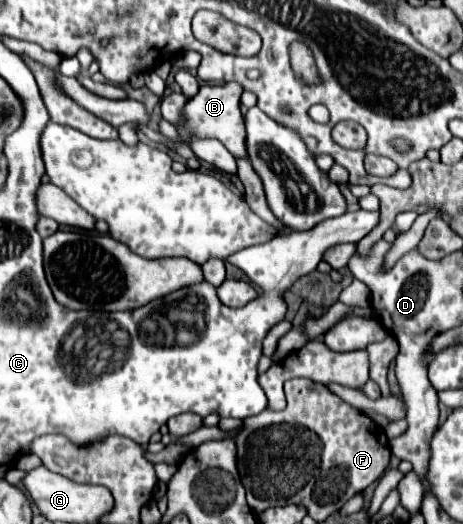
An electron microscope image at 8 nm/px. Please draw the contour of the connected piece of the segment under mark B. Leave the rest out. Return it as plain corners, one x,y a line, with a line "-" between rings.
203,84
199,88
199,92
189,98
189,102
185,104
185,118
187,118
187,126
183,130
179,130
179,136
183,142
187,142
187,134
193,130
199,138
217,138
233,156
247,156
245,154
245,124
243,124
243,116
241,116
241,108
239,108
239,90
229,90
229,84
223,86
211,86
211,84

